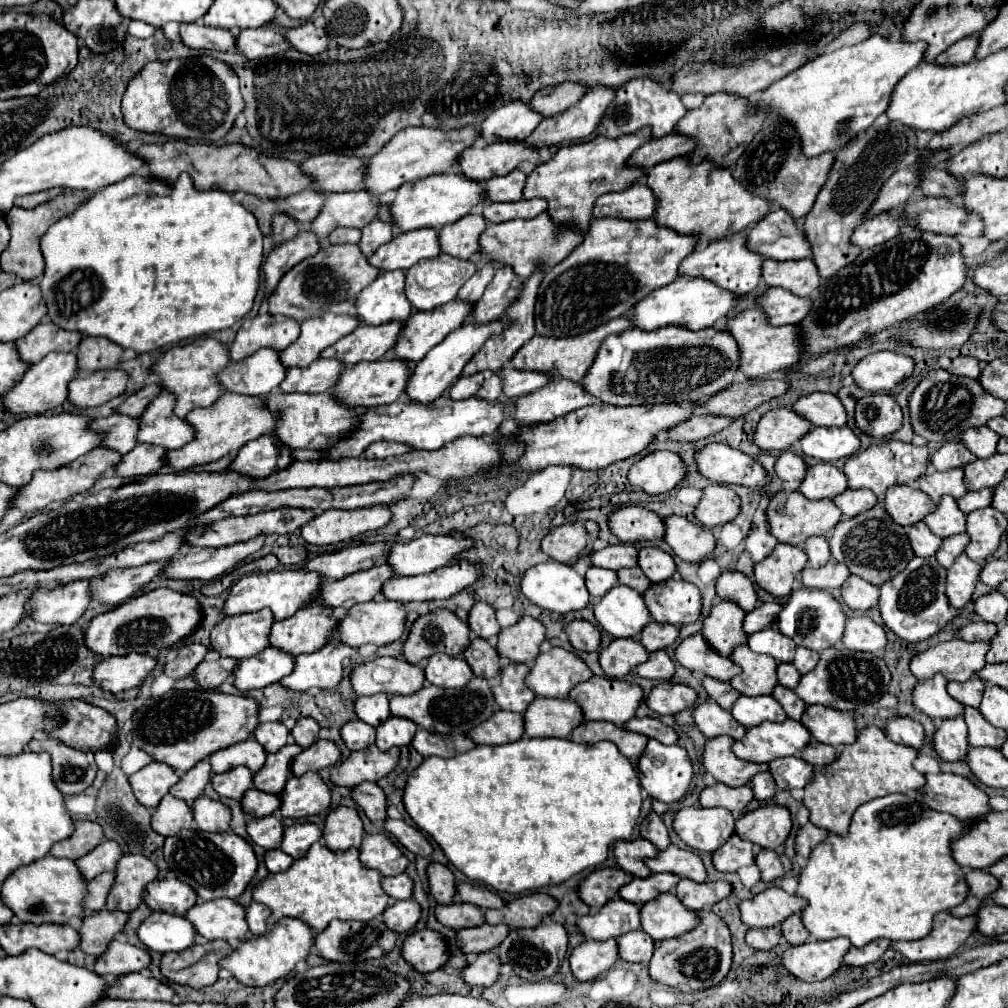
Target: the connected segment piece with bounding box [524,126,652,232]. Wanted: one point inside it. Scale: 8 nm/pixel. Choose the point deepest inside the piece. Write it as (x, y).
(576, 175)

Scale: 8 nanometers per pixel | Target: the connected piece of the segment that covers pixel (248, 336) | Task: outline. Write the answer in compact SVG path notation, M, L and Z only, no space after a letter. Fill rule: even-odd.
M258 314L242 322L236 340L230 346L230 358L244 360L260 348L288 348L300 334L300 324L292 318L276 318L274 314Z

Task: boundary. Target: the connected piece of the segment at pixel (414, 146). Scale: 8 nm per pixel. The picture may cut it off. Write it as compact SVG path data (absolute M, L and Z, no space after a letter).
M414 126L398 132L378 154L368 158L366 162L366 178L364 188L368 188L374 196L384 194L386 190L400 188L404 182L420 180L430 174L444 174L444 172L458 172L460 170L460 156L466 148L474 146L480 138L480 130L474 126L464 126L456 130L440 130L440 128L426 128Z

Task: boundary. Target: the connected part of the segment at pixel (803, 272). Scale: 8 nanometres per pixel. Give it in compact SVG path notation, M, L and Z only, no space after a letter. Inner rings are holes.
M810 258L788 262L764 260L762 276L768 286L780 286L804 298L820 288L820 274Z

